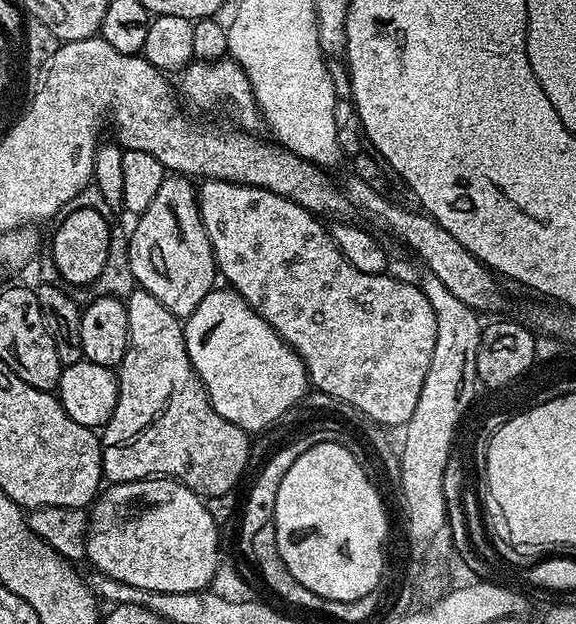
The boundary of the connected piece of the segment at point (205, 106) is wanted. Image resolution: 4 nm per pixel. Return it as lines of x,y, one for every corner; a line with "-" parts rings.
229,57
217,60
195,60
185,66
176,78
176,90
202,114
211,114
214,118
223,118
226,124
243,132
254,132
263,125
264,119
258,109
258,101
252,92
248,76
240,64

